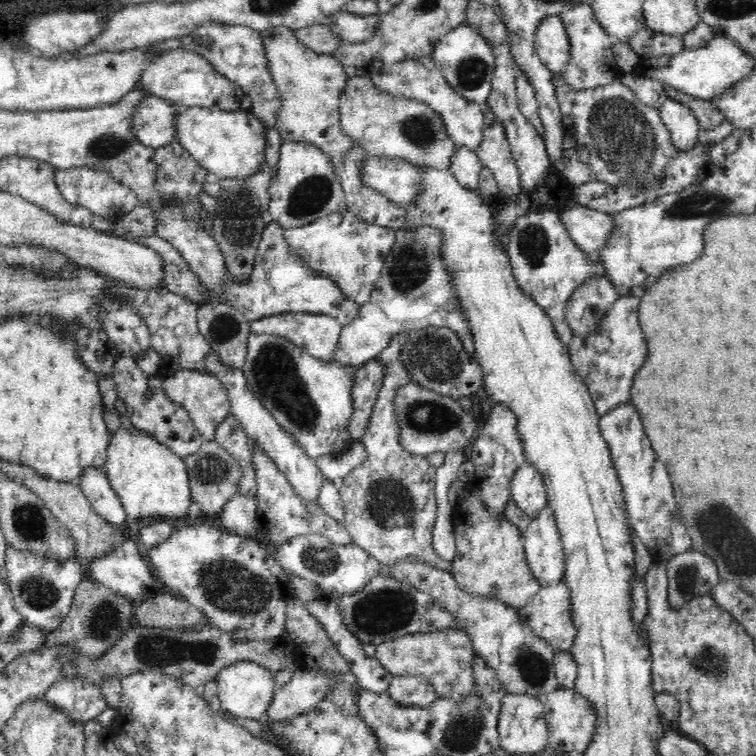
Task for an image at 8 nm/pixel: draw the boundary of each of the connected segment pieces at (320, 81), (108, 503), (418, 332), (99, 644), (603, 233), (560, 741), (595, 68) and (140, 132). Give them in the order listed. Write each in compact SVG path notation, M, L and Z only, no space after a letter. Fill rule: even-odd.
M271 26L269 30L261 30L259 37L262 39L268 74L278 91L279 109L275 112L274 127L281 139L286 142L311 143L330 159L335 173L340 177L350 214L364 222L394 229L396 232L402 230L405 222L403 207L361 185L359 171L366 154L356 148L339 129L339 94L347 79L343 66L331 53L318 53L307 48L296 38L290 27Z
M103 467L83 468L78 483L93 509L110 525L120 527L126 523L126 509L112 490Z
M425 326L408 329L400 335L399 363L403 366L404 373L410 381L424 386L440 396L451 398L454 402L460 403L462 398L471 399L478 388L481 387L483 374L480 367L474 367L468 353L463 349L463 342L458 335L448 326Z
M87 578L76 586L68 614L50 631L46 645L67 644L76 647L89 662L101 662L136 623L137 610L132 597Z
M576 202L565 204L558 210L557 217L570 239L587 256L598 254L611 230L611 218L608 213Z
M559 688L542 698L545 720L550 730L549 748L557 752L576 752L583 754L594 734L595 712L591 704L575 689Z
M579 4L563 10L560 14L563 27L570 43L566 64L558 71L562 82L572 90L584 90L606 86L622 74L612 52L612 37L598 24L589 4Z
M142 94L129 112L130 134L146 148L157 149L174 140L175 104L150 94Z

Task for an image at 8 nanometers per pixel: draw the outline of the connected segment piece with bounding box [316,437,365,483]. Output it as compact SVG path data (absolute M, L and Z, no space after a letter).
M350 437L342 450L332 454L323 454L316 459L316 462L325 474L325 478L341 483L349 470L362 462L364 454L361 441Z

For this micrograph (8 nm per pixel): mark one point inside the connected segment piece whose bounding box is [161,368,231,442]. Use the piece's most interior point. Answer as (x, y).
(202, 395)

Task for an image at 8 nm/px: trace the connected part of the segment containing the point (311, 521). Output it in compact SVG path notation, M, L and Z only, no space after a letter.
M254 448L254 465L256 465L256 478L258 481L258 513L261 514L261 523L264 525L262 540L268 540L274 548L284 546L293 538L309 534L322 534L330 541L339 545L351 542L351 536L344 525L329 516L317 499L305 499L290 483L289 478L261 452Z

